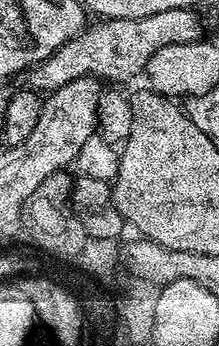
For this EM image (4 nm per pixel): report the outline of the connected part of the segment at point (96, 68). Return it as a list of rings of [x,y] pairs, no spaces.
[[[150,17],[137,19],[104,19],[97,27],[89,26],[72,40],[66,41],[40,63],[35,64],[28,72],[27,86],[37,93],[49,93],[61,89],[75,78],[91,75],[99,81],[112,85],[124,85],[127,79],[143,72],[148,66],[150,57],[158,53],[156,43],[156,27],[152,27]]]

